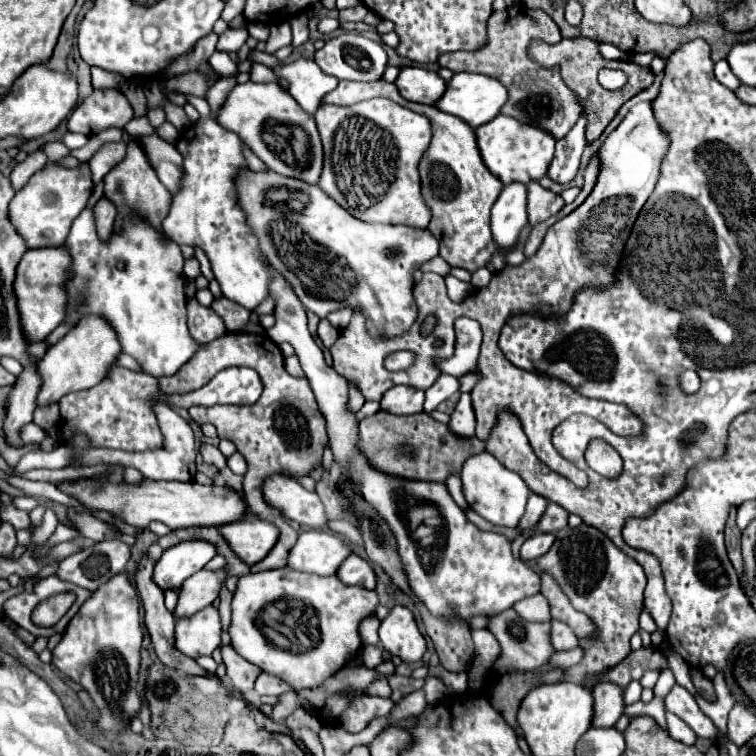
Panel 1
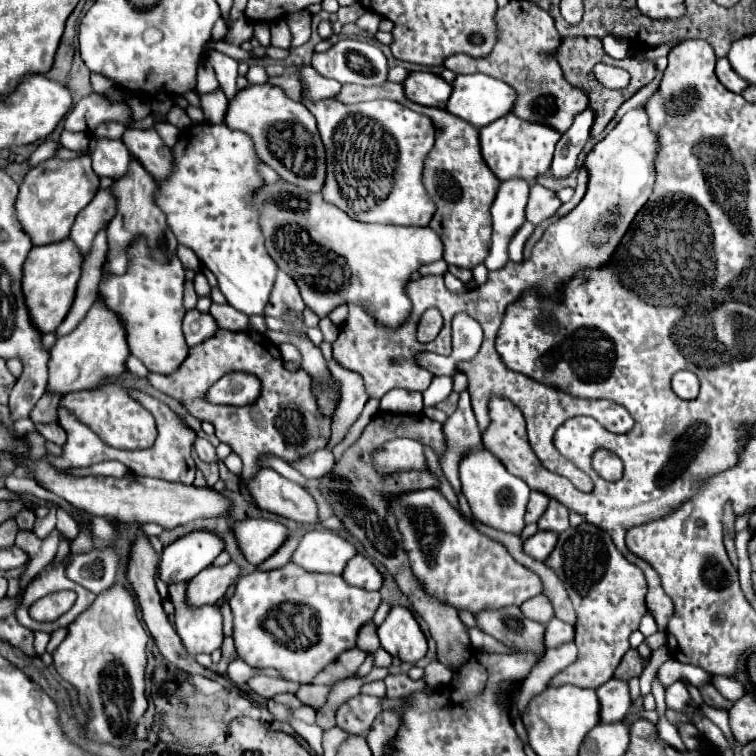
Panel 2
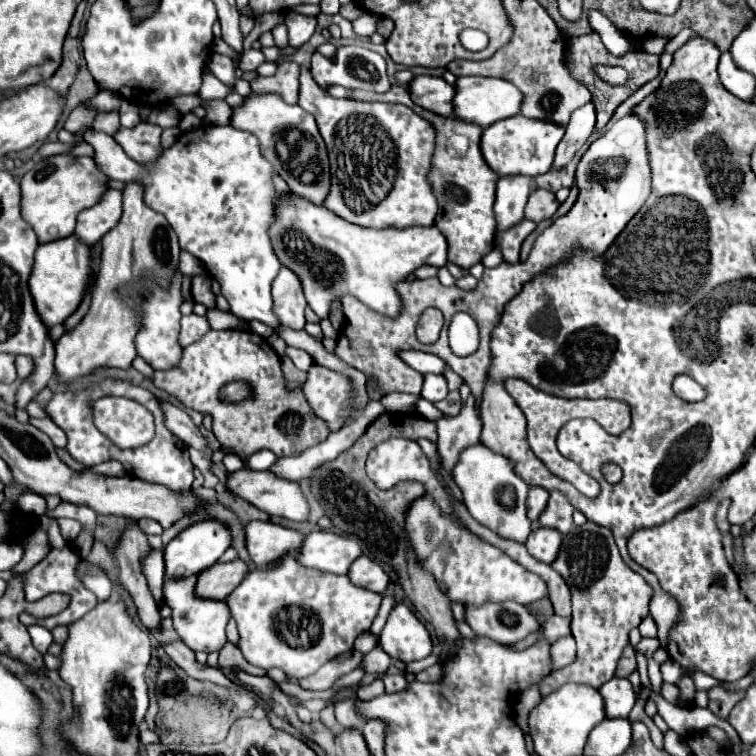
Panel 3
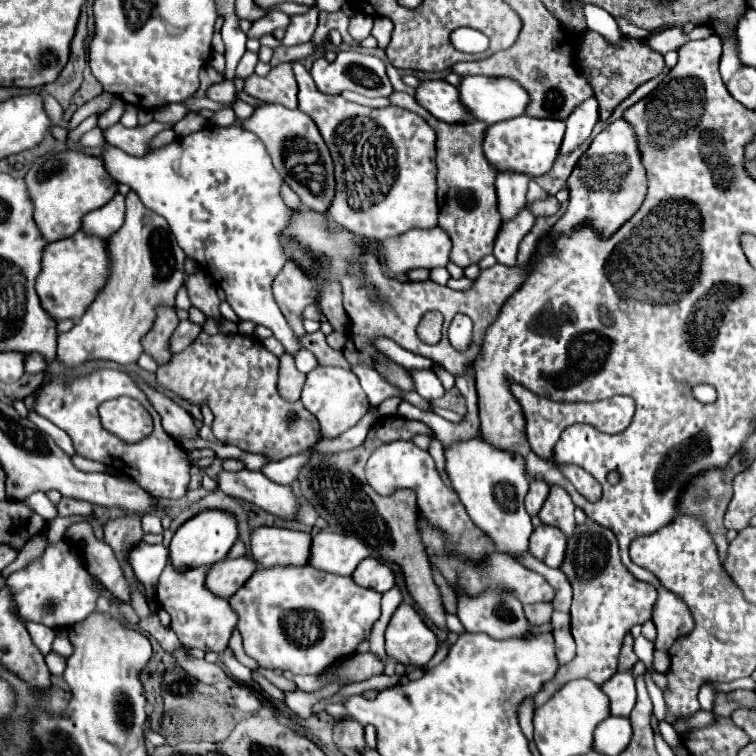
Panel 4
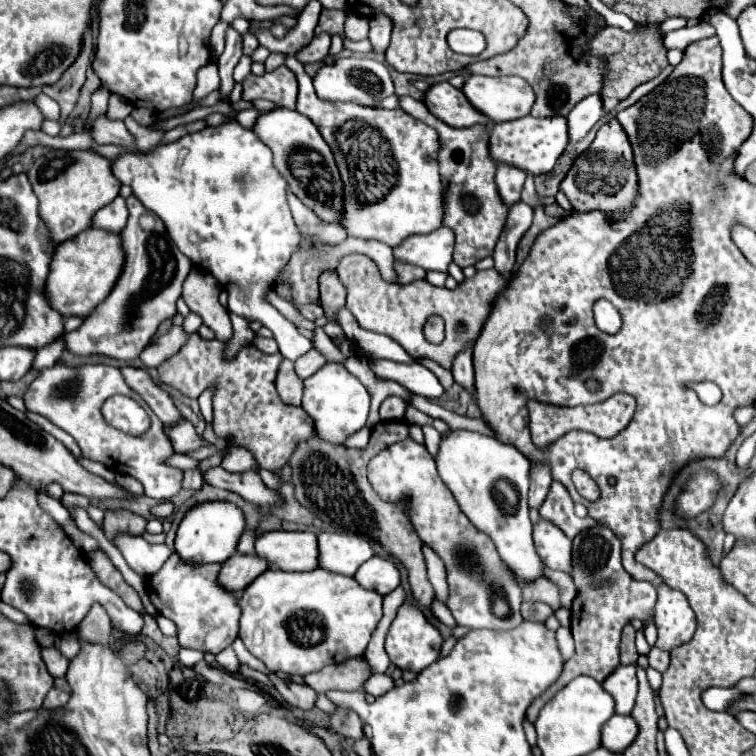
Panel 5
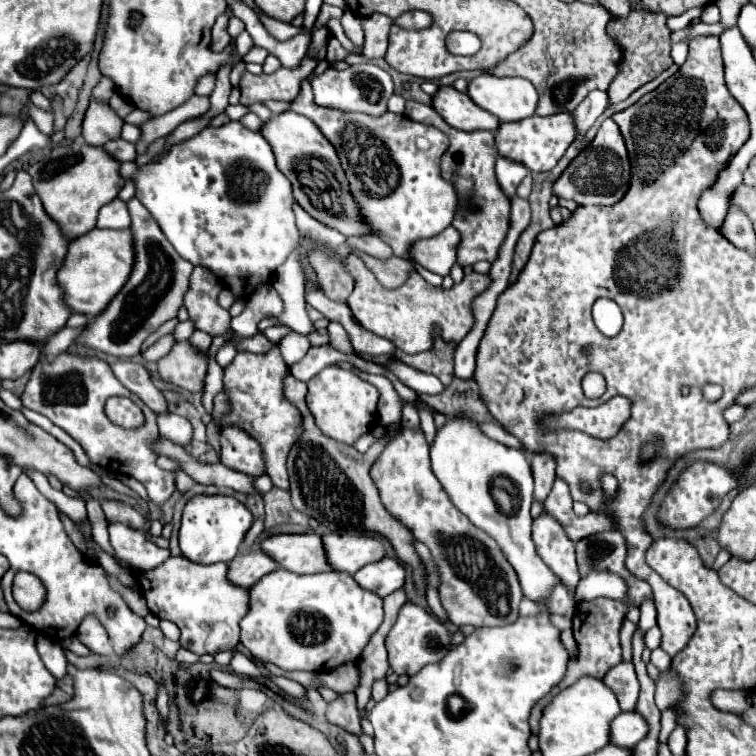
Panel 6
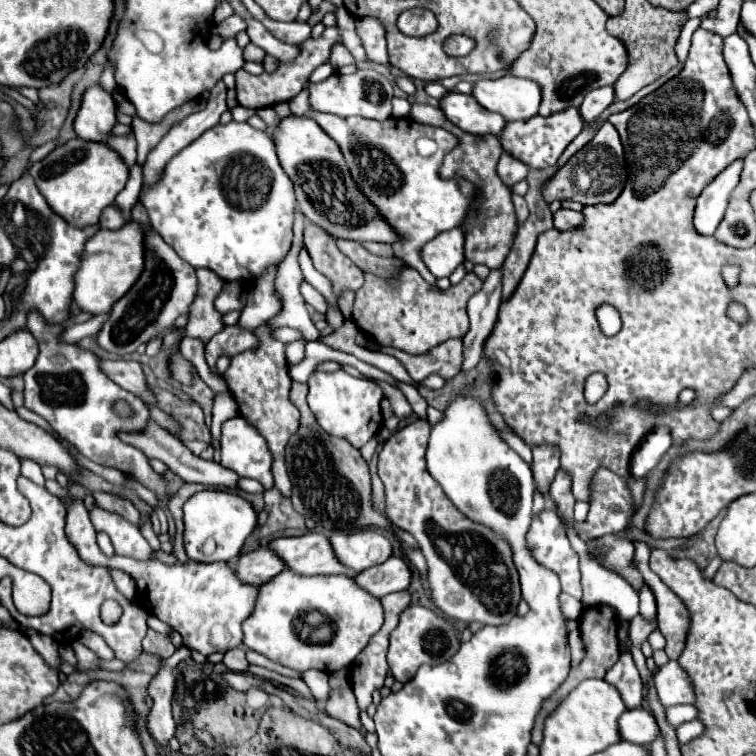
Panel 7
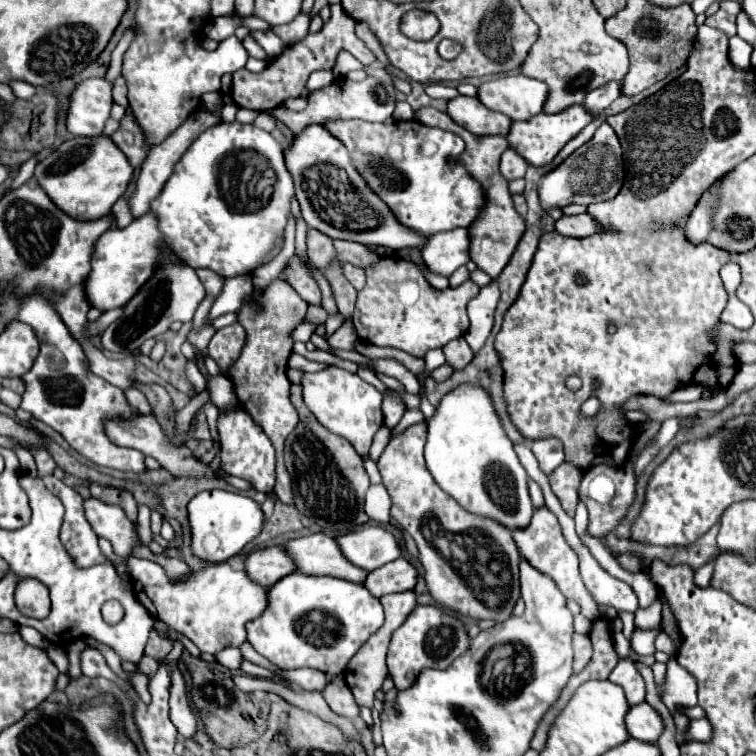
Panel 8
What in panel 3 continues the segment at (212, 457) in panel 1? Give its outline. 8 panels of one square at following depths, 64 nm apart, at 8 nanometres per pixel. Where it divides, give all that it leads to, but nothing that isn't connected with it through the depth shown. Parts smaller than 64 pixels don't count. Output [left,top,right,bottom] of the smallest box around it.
[160,400,206,450]

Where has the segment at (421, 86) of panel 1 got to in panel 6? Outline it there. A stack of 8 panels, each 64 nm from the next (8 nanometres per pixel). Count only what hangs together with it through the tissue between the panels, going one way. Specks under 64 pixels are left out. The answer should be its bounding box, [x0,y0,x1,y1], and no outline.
[432,86,500,130]

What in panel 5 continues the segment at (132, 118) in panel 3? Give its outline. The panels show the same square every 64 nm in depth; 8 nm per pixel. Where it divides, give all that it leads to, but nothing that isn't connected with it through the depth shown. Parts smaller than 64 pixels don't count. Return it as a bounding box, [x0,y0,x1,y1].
[124,116,164,152]

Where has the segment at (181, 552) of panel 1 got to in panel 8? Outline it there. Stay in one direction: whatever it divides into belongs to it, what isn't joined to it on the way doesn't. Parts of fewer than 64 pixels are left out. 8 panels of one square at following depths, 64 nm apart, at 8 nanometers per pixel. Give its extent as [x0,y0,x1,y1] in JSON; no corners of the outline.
[188,490,264,562]

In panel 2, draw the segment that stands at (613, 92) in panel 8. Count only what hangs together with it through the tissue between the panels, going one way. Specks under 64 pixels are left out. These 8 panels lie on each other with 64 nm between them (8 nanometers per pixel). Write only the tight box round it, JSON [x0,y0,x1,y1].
[550,108,594,178]

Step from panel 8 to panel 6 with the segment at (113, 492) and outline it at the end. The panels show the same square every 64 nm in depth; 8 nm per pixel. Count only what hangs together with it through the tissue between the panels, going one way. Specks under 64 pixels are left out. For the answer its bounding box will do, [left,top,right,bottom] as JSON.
[100,500,144,528]

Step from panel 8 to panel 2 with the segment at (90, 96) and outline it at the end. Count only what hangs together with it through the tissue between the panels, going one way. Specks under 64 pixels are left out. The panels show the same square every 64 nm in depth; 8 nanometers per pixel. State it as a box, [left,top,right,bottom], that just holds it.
[122,128,172,180]

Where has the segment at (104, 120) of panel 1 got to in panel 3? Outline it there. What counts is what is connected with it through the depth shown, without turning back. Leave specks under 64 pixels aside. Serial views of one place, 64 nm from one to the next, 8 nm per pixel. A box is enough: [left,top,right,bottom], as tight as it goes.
[64,104,98,132]

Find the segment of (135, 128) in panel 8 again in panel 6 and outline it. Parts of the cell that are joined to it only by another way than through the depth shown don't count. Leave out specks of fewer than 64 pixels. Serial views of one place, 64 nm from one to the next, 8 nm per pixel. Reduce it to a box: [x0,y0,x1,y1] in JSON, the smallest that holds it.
[102,138,136,162]

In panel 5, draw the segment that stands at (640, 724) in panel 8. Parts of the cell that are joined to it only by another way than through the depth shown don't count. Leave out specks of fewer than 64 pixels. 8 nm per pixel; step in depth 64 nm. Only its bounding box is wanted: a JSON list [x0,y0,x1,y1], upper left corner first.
[602,716,638,752]

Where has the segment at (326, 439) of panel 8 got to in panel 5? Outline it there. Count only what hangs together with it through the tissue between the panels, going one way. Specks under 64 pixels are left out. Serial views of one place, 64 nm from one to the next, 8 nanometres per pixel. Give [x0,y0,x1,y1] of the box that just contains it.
[276,360,434,608]

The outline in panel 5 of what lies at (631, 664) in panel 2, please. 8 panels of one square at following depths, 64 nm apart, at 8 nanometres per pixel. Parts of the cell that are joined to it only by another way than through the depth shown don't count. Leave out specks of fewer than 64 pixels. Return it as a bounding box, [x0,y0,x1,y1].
[620,624,638,664]

